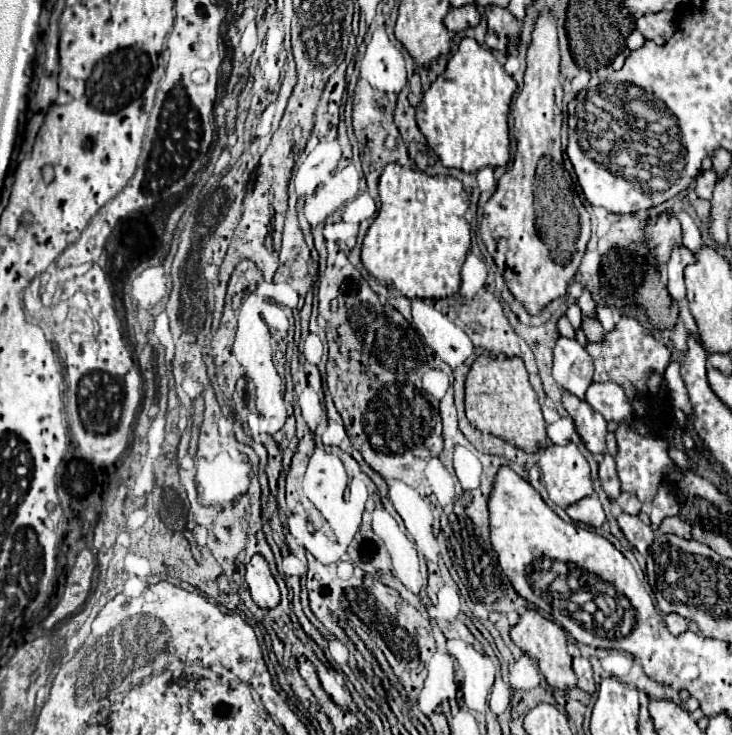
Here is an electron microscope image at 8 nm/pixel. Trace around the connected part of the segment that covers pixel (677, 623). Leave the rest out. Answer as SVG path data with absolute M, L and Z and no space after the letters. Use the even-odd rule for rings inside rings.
M671 613L671 615L663 615L663 619L665 619L665 625L667 625L667 629L669 629L673 635L681 635L681 633L685 633L685 631L699 633L699 629L697 629L697 625L695 625L693 621L689 621L689 619L683 619L683 617L675 615L675 613Z

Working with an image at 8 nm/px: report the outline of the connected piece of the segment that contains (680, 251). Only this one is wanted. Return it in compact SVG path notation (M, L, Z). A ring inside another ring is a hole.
M679 245L673 249L669 261L667 261L667 289L669 289L669 295L679 301L685 297L685 283L683 283L683 269L693 263L693 253L685 247L685 245Z

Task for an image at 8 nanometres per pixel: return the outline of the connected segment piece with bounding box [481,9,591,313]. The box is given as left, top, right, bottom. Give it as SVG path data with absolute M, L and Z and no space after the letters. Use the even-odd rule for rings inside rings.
M551 9L539 13L535 29L531 35L531 45L527 51L527 69L525 83L515 101L515 137L517 151L513 157L513 167L507 171L499 183L493 197L485 203L483 221L481 221L481 239L493 257L497 269L505 277L509 291L529 313L539 313L549 301L563 297L569 281L579 269L581 257L585 253L591 237L589 213L584 206L577 205L580 221L577 221L577 237L573 237L573 257L561 265L553 257L553 249L545 245L545 237L537 233L537 215L535 215L535 167L545 155L562 155L561 128L563 122L562 99L563 85L559 81L561 51L557 41L557 17Z

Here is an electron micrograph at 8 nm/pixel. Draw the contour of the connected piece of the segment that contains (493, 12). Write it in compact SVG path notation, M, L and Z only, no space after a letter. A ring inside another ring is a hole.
M489 5L485 7L485 17L487 17L488 30L494 32L499 37L517 37L521 31L521 21L511 15L509 9Z

